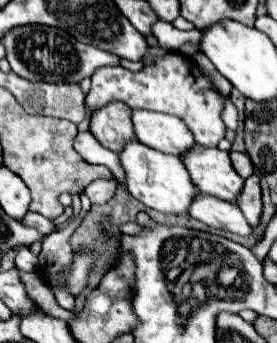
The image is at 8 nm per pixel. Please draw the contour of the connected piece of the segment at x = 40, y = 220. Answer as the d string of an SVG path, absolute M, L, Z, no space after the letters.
M27 212L27 218L23 218L23 224L37 228L45 236L53 234L57 230L57 224L53 220L49 220L49 218L41 216L41 214L35 214L35 212Z

